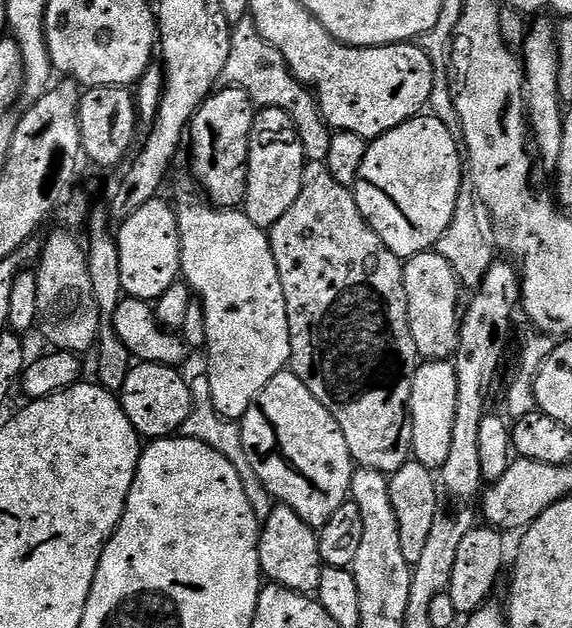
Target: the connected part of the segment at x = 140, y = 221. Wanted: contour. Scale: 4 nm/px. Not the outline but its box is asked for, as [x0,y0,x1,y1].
[116,199,182,302]

